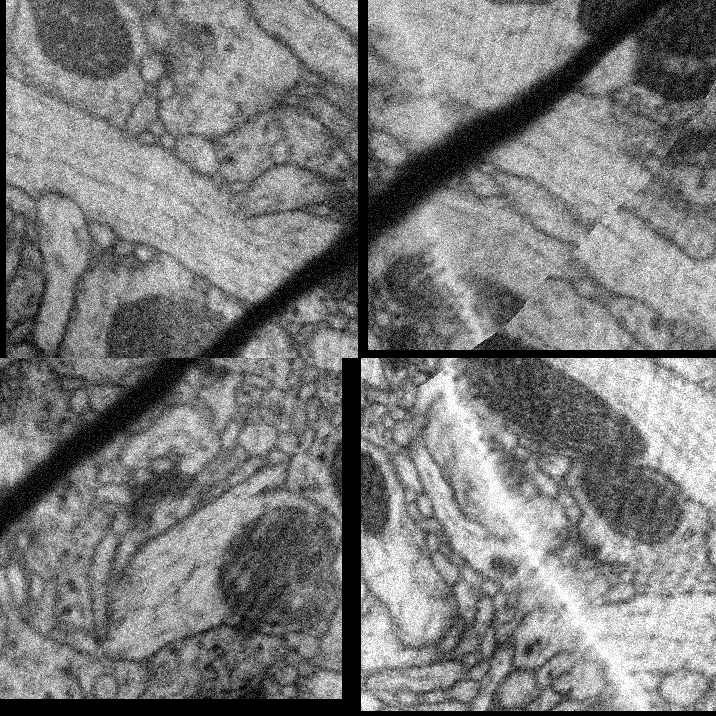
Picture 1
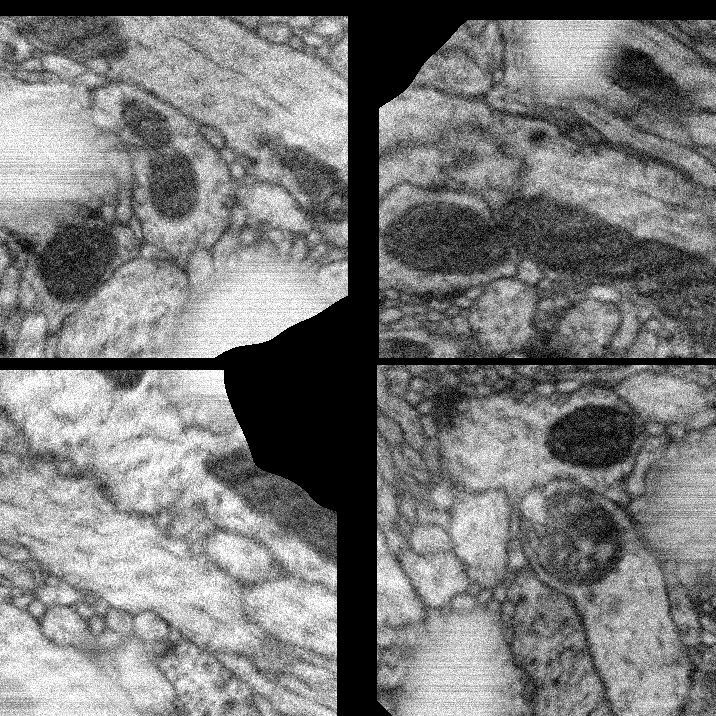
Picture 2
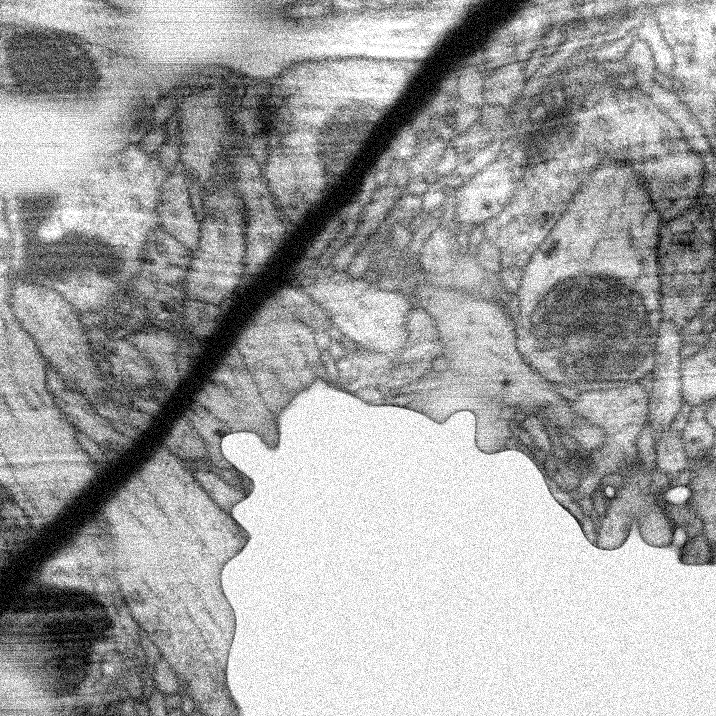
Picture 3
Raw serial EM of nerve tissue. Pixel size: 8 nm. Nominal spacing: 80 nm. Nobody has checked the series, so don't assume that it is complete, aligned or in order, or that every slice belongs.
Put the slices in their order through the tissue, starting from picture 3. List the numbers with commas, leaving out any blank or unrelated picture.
3, 1, 2

